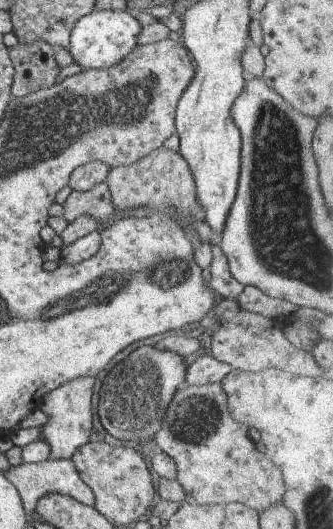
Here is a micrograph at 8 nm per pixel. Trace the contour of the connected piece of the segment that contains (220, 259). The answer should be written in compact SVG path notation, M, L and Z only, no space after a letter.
M211 245L213 260L209 267L211 273L211 286L221 298L238 298L243 292L244 285L237 282L229 268L225 253L219 248L219 245Z

